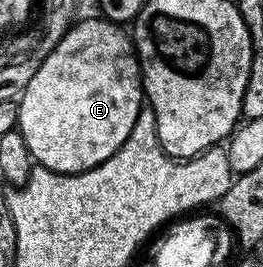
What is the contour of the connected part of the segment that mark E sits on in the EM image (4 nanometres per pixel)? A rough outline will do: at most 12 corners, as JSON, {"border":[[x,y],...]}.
{"border":[[73,23],[18,101],[33,161],[88,172],[145,103],[131,35]]}

